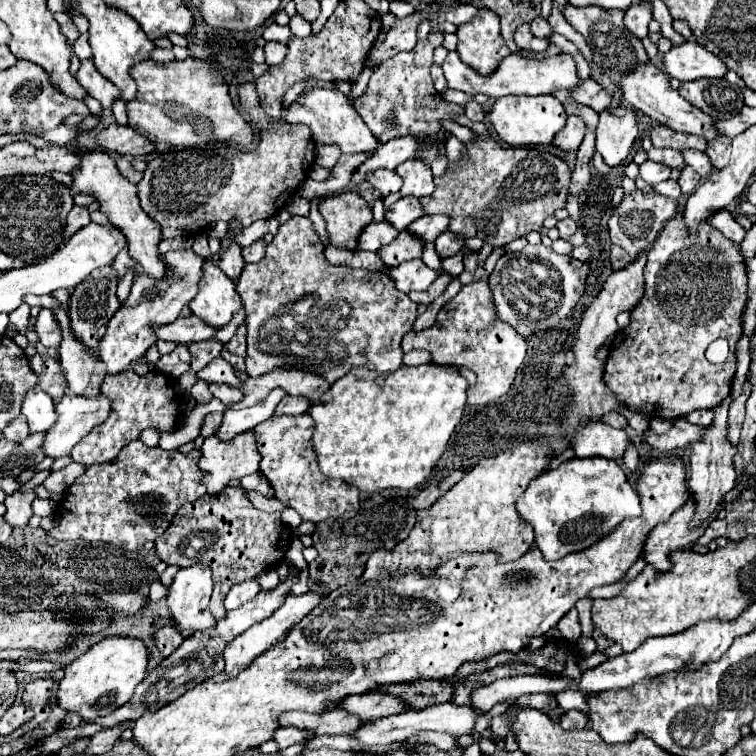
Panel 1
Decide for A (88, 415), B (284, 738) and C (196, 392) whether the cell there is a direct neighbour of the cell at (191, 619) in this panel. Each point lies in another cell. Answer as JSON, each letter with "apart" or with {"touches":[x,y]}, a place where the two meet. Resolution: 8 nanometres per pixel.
{"A":"apart","B":"apart","C":"apart"}

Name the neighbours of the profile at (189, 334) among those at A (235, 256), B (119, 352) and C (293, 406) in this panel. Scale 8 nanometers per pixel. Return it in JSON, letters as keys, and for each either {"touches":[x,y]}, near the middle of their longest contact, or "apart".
{"A":"apart","B":{"touches":[161,326]},"C":"apart"}

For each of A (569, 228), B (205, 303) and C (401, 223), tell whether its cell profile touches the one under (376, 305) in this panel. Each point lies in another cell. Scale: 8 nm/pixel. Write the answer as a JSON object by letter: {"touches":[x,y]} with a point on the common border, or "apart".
{"A":"apart","B":{"touches":[238,294]},"C":"apart"}

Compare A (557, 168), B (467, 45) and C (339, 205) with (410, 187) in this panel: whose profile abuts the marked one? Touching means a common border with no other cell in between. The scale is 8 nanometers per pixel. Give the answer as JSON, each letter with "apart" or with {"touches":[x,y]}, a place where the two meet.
{"A":{"touches":[433,190]},"B":"apart","C":"apart"}

